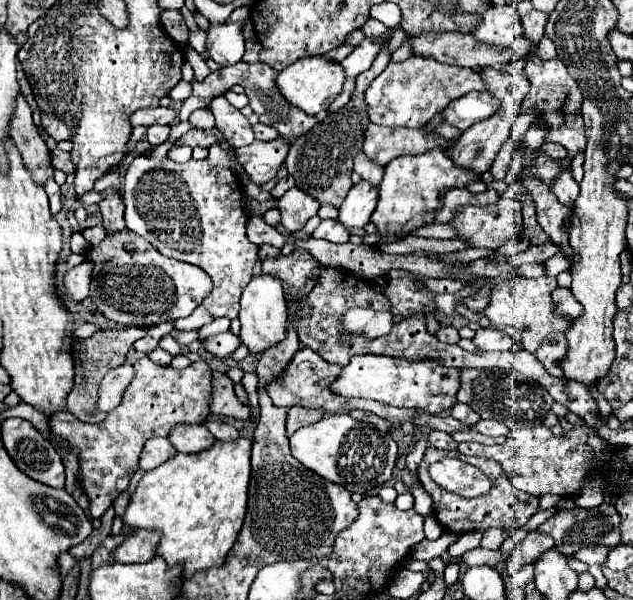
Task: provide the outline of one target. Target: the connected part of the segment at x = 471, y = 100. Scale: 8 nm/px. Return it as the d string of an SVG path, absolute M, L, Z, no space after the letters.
M470 92L470 94L458 98L456 106L448 104L448 108L442 112L442 116L444 116L444 122L448 122L450 126L456 126L464 132L472 124L490 118L496 110L498 110L498 100L494 100L494 96L490 96L488 92Z

